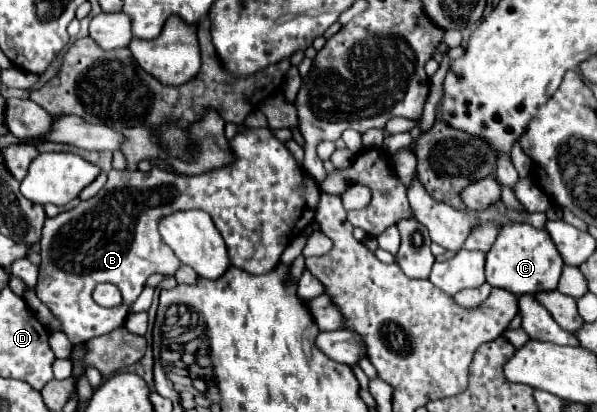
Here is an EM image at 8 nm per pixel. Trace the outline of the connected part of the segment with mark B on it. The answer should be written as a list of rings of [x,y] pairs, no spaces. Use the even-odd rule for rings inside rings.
[[[249,128],[237,134],[231,140],[231,148],[237,160],[229,166],[219,170],[211,170],[201,176],[173,176],[159,168],[151,168],[149,174],[139,170],[125,172],[125,170],[111,170],[107,176],[107,184],[99,190],[97,196],[91,200],[79,202],[73,210],[61,212],[55,218],[45,220],[43,238],[41,238],[41,266],[39,266],[39,280],[35,292],[39,300],[61,320],[63,332],[71,340],[71,344],[89,342],[95,336],[107,334],[119,326],[123,326],[127,318],[129,306],[137,300],[143,292],[147,278],[151,274],[175,274],[181,262],[175,258],[173,250],[161,240],[159,236],[159,220],[175,212],[175,204],[179,202],[179,210],[205,210],[217,230],[221,232],[229,258],[233,266],[247,270],[249,274],[267,274],[271,272],[287,248],[287,244],[297,238],[315,218],[315,210],[319,204],[319,186],[315,180],[295,162],[289,148],[275,138],[269,128]],[[101,282],[115,284],[123,294],[123,304],[117,308],[101,308],[93,302],[91,294],[93,288]]]

